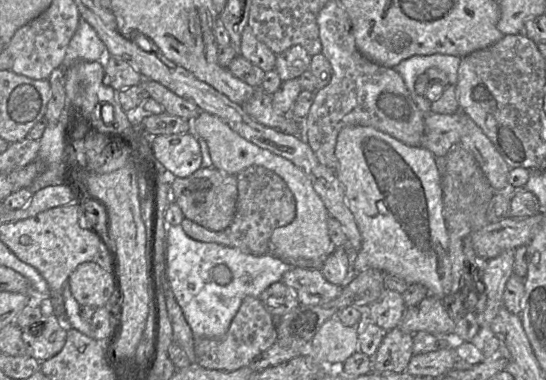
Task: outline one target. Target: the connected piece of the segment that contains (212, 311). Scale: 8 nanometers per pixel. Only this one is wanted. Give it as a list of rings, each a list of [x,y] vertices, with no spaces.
[[[180,224],[167,228],[166,277],[194,339],[222,338],[227,333],[243,299],[247,296],[258,298],[269,285],[281,281],[283,274],[291,268],[288,263],[269,253],[257,256],[235,247],[192,239],[184,232]]]

